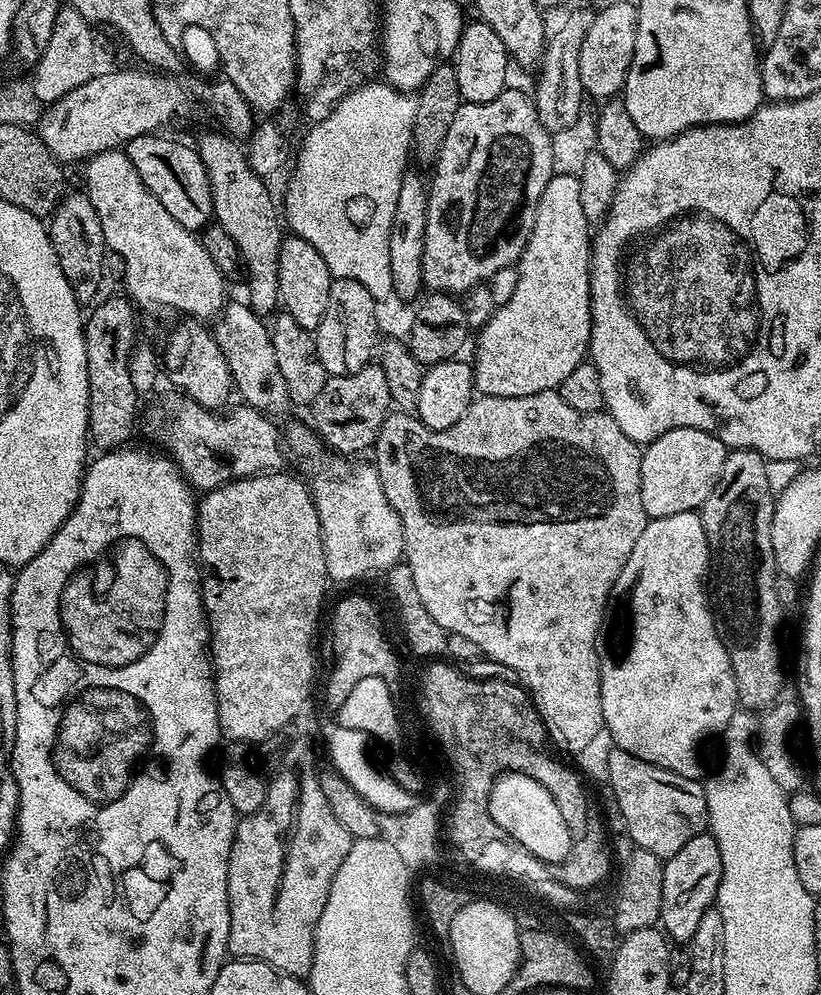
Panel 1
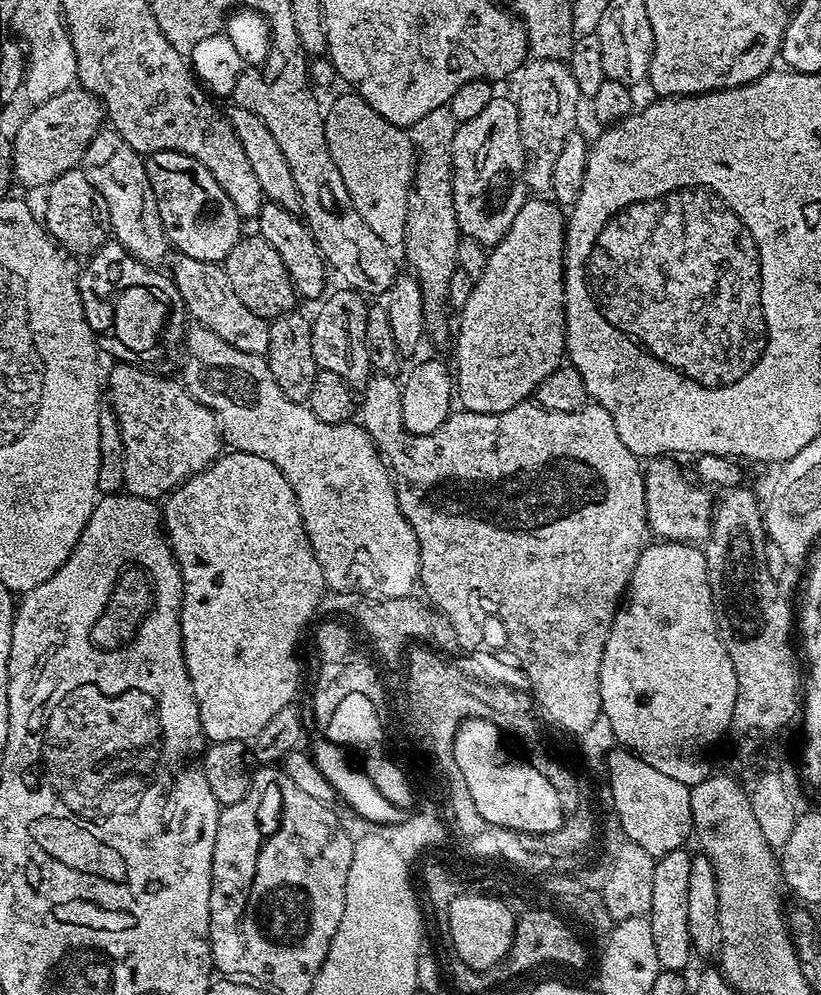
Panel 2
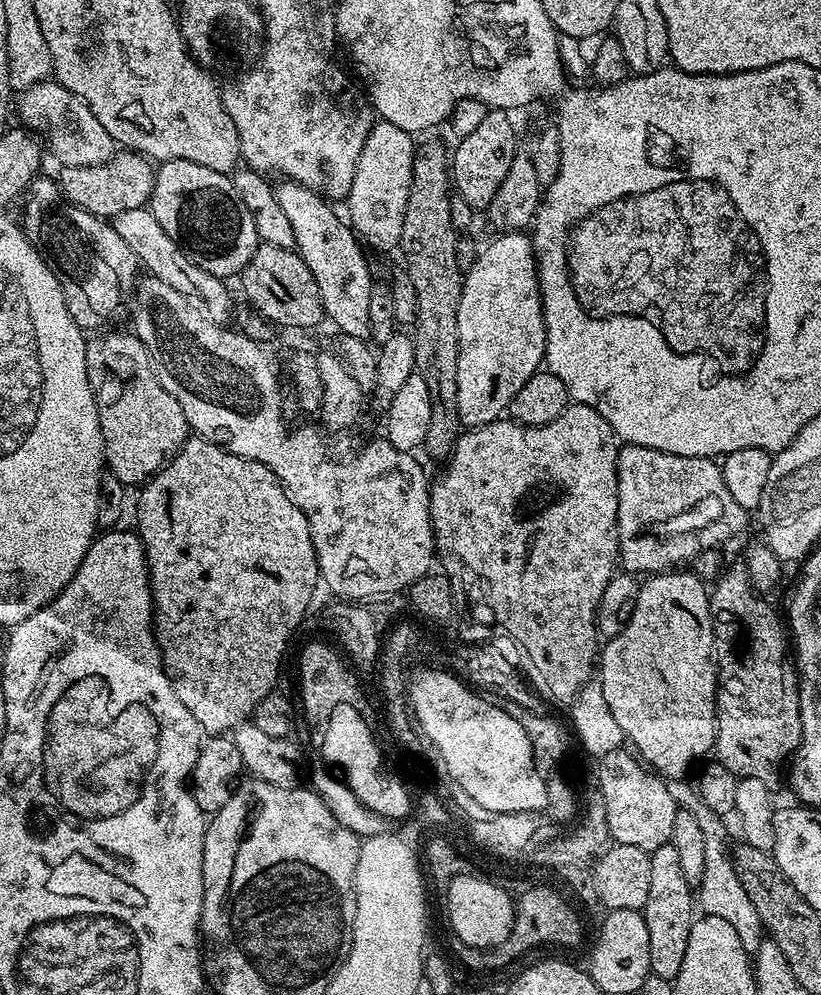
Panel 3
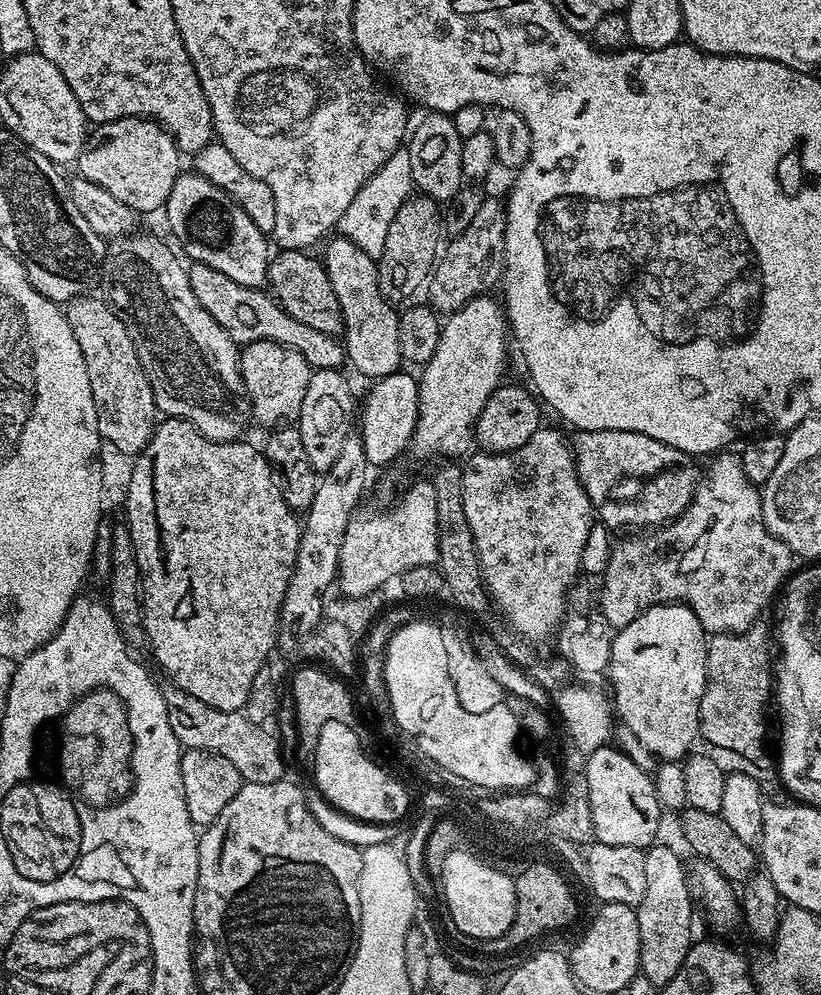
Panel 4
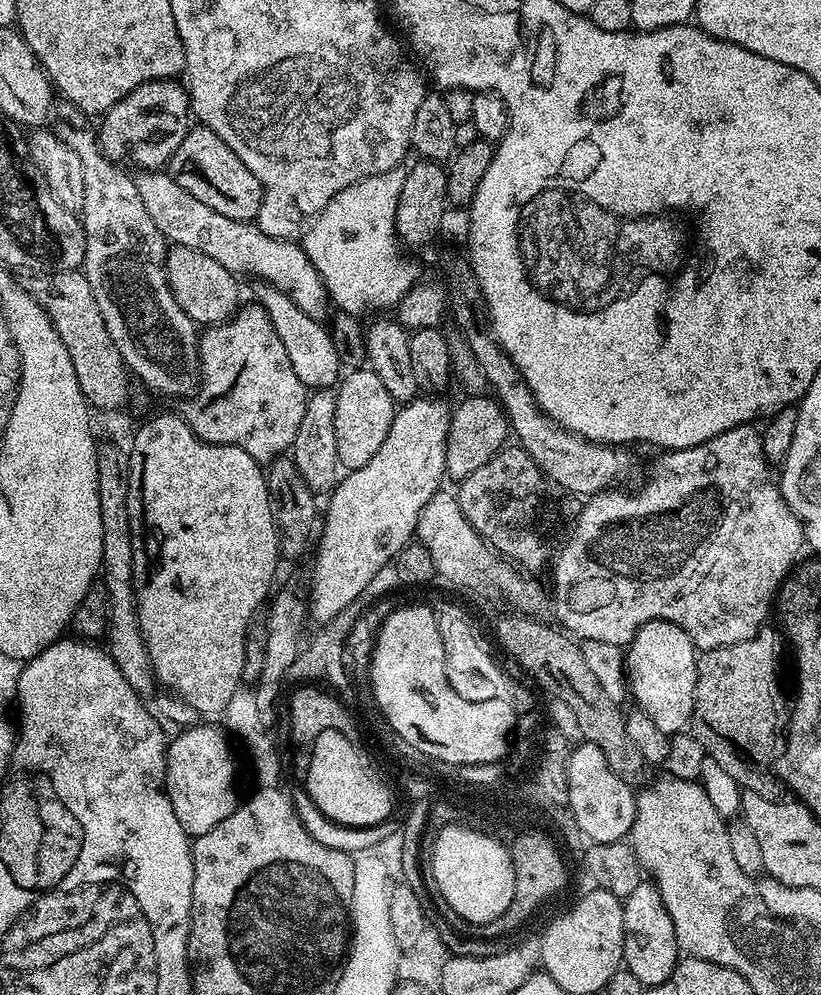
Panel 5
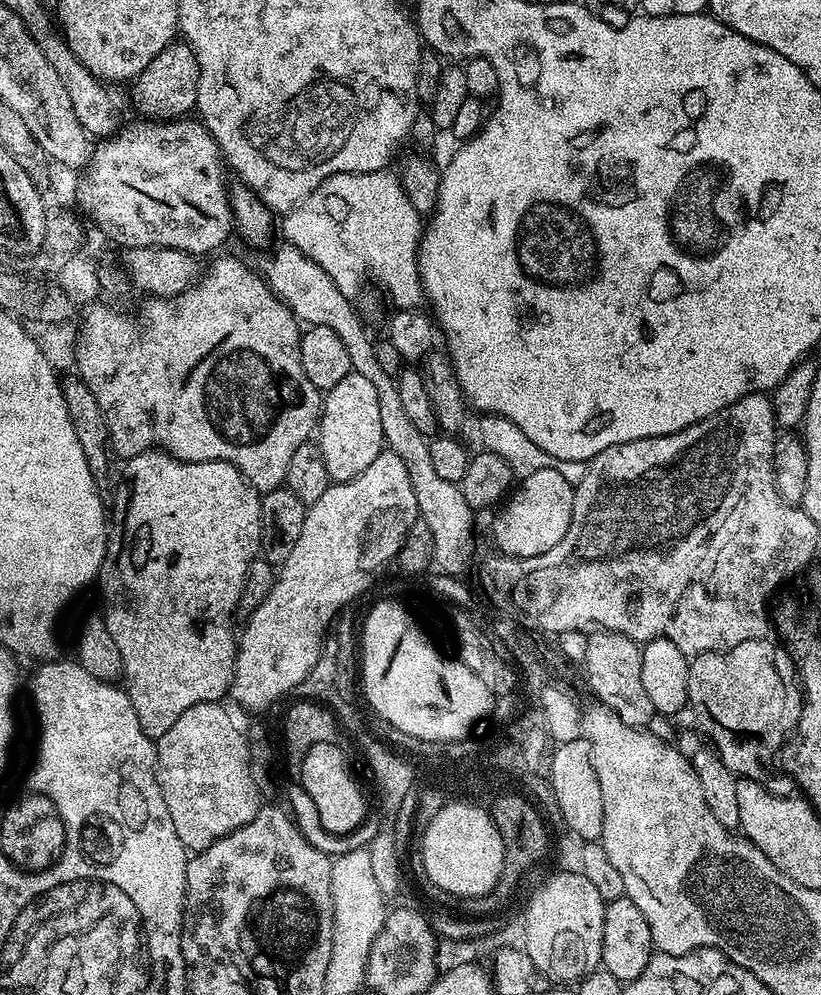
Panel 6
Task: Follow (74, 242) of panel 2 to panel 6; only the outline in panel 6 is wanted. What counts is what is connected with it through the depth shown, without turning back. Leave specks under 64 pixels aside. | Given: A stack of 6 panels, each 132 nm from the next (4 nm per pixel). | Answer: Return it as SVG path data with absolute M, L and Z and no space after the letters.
M187 42L167 44L162 54L158 54L158 58L154 58L154 62L150 62L150 66L146 66L131 85L132 104L144 115L141 117L152 122L187 117L196 107L199 81L198 58L191 46Z

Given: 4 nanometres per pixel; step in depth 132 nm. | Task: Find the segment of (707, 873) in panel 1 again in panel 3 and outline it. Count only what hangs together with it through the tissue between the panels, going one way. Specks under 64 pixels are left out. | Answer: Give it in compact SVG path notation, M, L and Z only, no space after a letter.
M671 842L658 846L650 853L650 898L642 909L646 930L650 930L650 966L658 978L676 979L682 970L682 958L686 954L686 941L690 938L690 926L694 919L694 890L682 874L678 853Z

